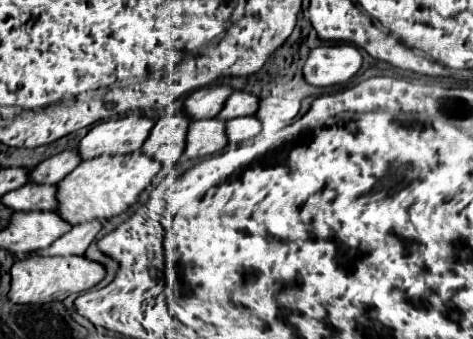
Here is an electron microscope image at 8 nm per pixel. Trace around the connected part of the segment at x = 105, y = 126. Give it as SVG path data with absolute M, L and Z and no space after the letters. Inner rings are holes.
M127 113L95 125L81 139L81 157L91 159L101 153L129 153L141 149L155 121L141 113Z

